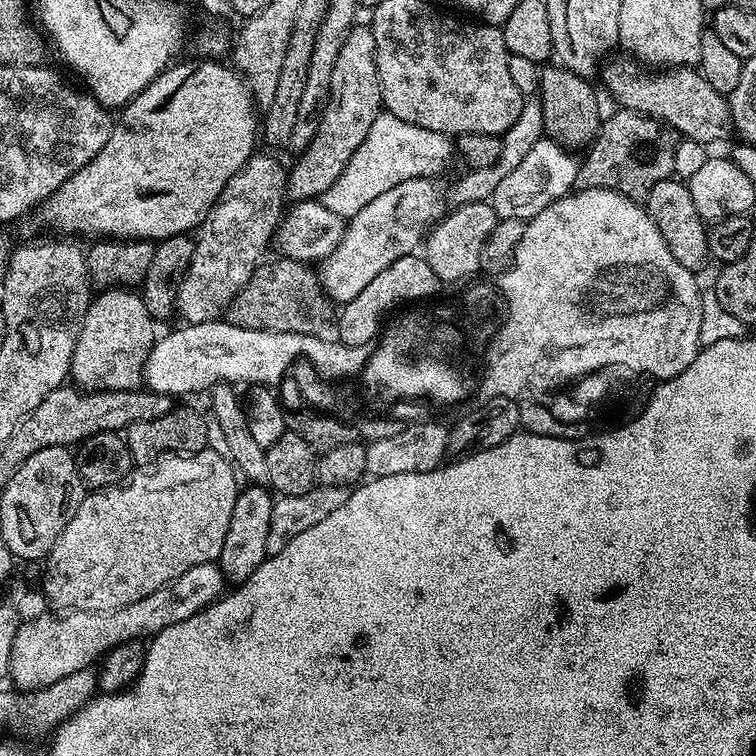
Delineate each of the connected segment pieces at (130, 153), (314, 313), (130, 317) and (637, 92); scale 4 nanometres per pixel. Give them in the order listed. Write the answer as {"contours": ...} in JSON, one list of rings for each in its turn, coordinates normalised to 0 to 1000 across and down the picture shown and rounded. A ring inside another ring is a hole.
{"contours":[[[[280,77],[274,78],[265,79],[261,85],[229,83],[213,95],[202,111],[193,114],[193,119],[175,130],[175,134],[163,144],[164,155],[156,159],[149,168],[140,193],[135,193],[132,202],[118,217],[103,224],[66,263],[58,266],[56,282],[58,280],[58,291],[66,300],[75,302],[79,307],[107,307],[111,312],[127,312],[122,315],[152,315],[159,320],[165,317],[210,320],[226,312],[242,312],[263,303],[265,298],[270,295],[270,290],[291,266],[291,258],[299,251],[299,246],[310,235],[310,230],[315,230],[315,225],[320,225],[323,216],[336,205],[336,197],[340,194],[340,192],[337,193],[339,185],[341,190],[341,144],[337,132],[333,131],[332,116],[328,115],[327,108],[311,89],[302,86],[300,90],[299,86],[291,85],[296,82],[287,82]]],[[[365,341],[361,349],[345,348],[315,384],[315,389],[304,399],[299,422],[304,429],[313,429],[331,437],[347,437],[348,439],[377,439],[378,442],[399,442],[401,444],[429,444],[433,440],[434,427],[440,427],[440,403],[429,390],[429,381],[423,376],[419,356],[411,348],[401,344],[382,344],[380,341]]],[[[138,384],[116,405],[103,452],[98,458],[94,501],[111,519],[172,519],[187,512],[190,481],[204,454],[204,419],[193,410],[184,385]]],[[[810,85],[800,89],[799,106],[810,120],[821,144],[847,148],[861,153],[873,164],[882,167],[901,181],[922,185],[933,193],[942,193],[946,185],[958,185],[970,173],[968,152],[962,131],[934,108],[919,89],[881,90],[865,95],[865,101],[836,101],[825,85]]]]}

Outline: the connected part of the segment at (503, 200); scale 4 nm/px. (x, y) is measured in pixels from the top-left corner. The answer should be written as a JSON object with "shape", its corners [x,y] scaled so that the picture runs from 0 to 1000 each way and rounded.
{"shape":[[[716,183],[697,201],[696,209],[690,209],[689,217],[680,225],[675,225],[675,230],[669,230],[669,235],[664,235],[664,241],[659,241],[659,251],[653,251],[648,266],[657,287],[663,291],[692,291],[694,294],[705,291],[713,280],[722,278],[722,272],[728,272],[738,262],[743,262],[758,253],[765,212],[757,206],[761,205],[742,190],[734,190],[731,185]]]}

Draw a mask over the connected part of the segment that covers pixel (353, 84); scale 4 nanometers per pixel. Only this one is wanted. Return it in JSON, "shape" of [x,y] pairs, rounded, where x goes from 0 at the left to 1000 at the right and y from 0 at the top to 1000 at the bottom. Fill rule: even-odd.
{"shape":[[[468,34],[460,41],[452,66],[447,66],[447,82],[442,82],[437,124],[434,136],[429,139],[421,177],[415,177],[415,188],[406,200],[390,208],[392,218],[385,218],[378,254],[388,266],[417,265],[442,246],[463,209],[468,209],[468,198],[484,188],[484,177],[489,177],[495,156],[505,147],[495,45],[491,36],[476,36]]]}

